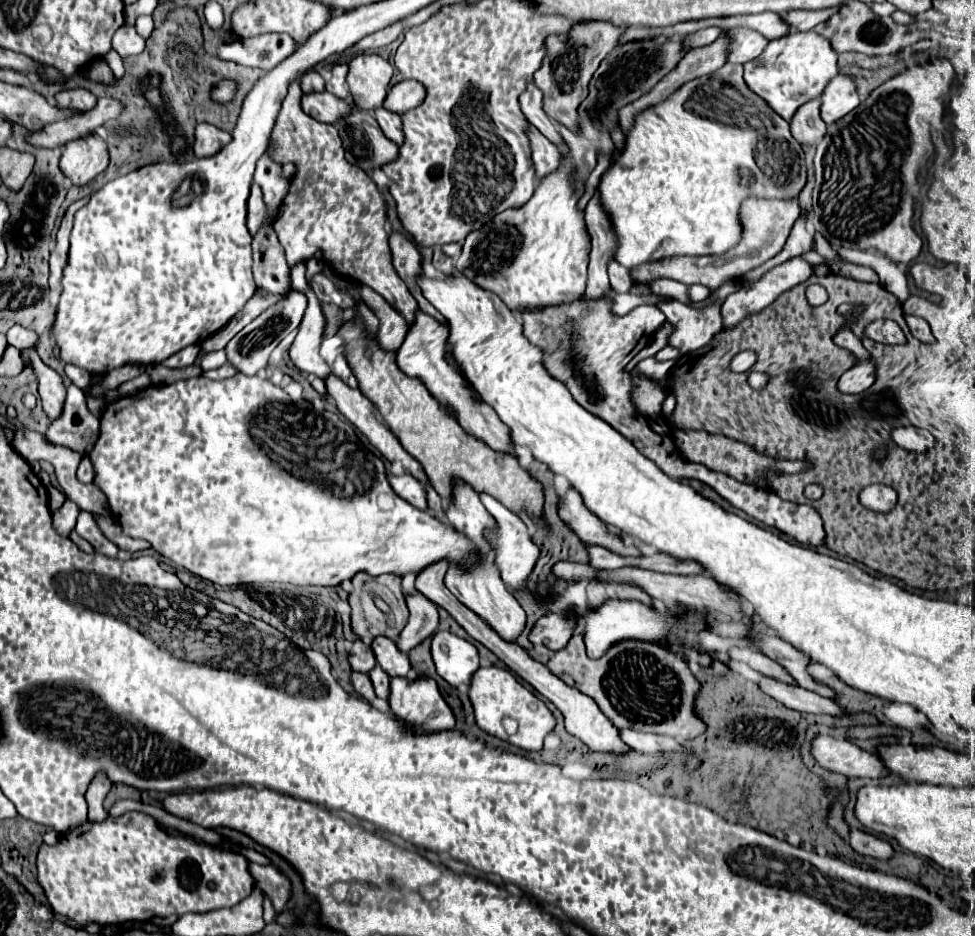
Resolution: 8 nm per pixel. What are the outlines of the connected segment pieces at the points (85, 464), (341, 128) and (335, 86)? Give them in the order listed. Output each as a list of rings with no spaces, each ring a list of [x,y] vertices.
[[[82,457],[80,461],[80,467],[78,467],[78,481],[82,483],[92,483],[94,481],[94,467],[90,463],[90,457]]]
[[[358,105],[352,107],[354,111],[350,111],[350,117],[338,119],[334,127],[338,127],[338,133],[342,135],[346,161],[370,173],[396,159],[398,145],[382,135],[372,113],[358,109]]]
[[[344,61],[334,63],[332,65],[332,79],[326,83],[326,91],[332,93],[332,95],[336,95],[336,97],[348,99],[350,91],[346,87],[346,73],[348,73],[348,65]]]

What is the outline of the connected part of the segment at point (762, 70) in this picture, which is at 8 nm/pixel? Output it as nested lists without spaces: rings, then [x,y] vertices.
[[[792,31],[788,37],[770,41],[758,59],[744,65],[744,79],[748,87],[756,95],[762,95],[762,99],[786,121],[792,119],[800,105],[820,97],[826,83],[838,73],[838,53],[832,49],[830,41],[816,31]]]

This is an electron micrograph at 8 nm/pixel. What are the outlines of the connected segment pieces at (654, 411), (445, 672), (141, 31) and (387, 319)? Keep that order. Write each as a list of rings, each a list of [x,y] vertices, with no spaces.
[[[632,371],[630,375],[634,379],[634,391],[632,391],[634,407],[638,407],[638,411],[644,417],[656,417],[656,415],[660,415],[662,399],[666,399],[666,389],[660,387],[654,379],[646,377],[640,371]]]
[[[436,631],[432,635],[432,659],[438,675],[454,687],[468,687],[480,667],[476,647],[448,631]]]
[[[142,15],[142,17],[138,17],[138,19],[136,19],[134,27],[136,27],[136,31],[138,31],[138,35],[140,35],[140,37],[148,39],[148,37],[152,35],[152,31],[154,31],[154,21],[152,21],[152,17]]]
[[[350,281],[350,283],[360,291],[360,297],[364,299],[364,303],[380,319],[380,327],[378,327],[378,335],[376,335],[378,345],[382,347],[382,351],[396,353],[408,333],[408,323],[376,291],[372,291],[368,287],[360,287],[356,281]]]

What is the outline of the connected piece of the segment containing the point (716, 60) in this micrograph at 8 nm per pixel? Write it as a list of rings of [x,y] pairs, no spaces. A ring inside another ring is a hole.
[[[724,33],[712,45],[688,51],[684,55],[684,59],[680,59],[678,67],[674,67],[674,71],[670,71],[670,75],[666,75],[666,79],[662,79],[662,83],[658,83],[658,87],[654,87],[654,91],[642,95],[642,99],[636,99],[634,103],[628,103],[628,107],[622,107],[620,125],[622,125],[624,133],[628,133],[630,125],[634,123],[634,115],[638,111],[664,101],[678,87],[682,87],[686,81],[692,81],[700,75],[710,75],[712,71],[720,69],[726,63],[726,41],[728,39]]]

